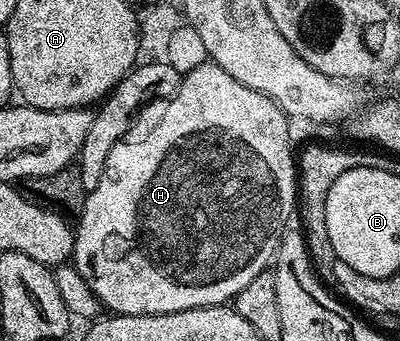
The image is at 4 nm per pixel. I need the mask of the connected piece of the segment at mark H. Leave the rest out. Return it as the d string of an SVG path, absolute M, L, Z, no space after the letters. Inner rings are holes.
M214 63L200 65L184 74L177 93L168 98L165 114L157 121L157 126L142 141L126 139L115 143L107 155L107 163L103 163L103 175L99 175L99 183L88 190L85 206L75 225L73 238L72 264L77 266L79 275L87 283L87 287L102 306L105 305L110 314L123 317L150 317L156 313L174 313L188 309L202 309L208 305L224 305L232 302L255 275L270 268L276 258L278 248L286 232L285 224L289 216L294 216L295 206L299 201L299 169L295 164L295 149L289 142L290 118L276 105L270 97L259 91L251 91L251 87L236 82L235 79Z

